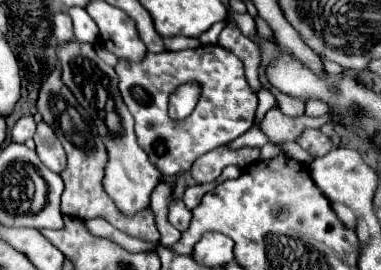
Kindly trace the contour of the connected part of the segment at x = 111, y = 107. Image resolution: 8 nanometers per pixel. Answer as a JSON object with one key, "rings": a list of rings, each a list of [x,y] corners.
{"rings":[[[69,42],[59,46],[59,62],[63,68],[63,82],[65,86],[75,94],[79,104],[87,110],[93,124],[97,126],[97,132],[107,148],[107,166],[103,176],[103,188],[115,202],[117,210],[123,216],[135,216],[137,212],[149,208],[151,192],[161,182],[163,174],[159,168],[155,168],[149,160],[149,156],[141,150],[137,144],[135,132],[133,132],[133,116],[129,114],[119,88],[117,88],[117,74],[115,68],[105,64],[95,48],[91,44],[81,42]]]}

